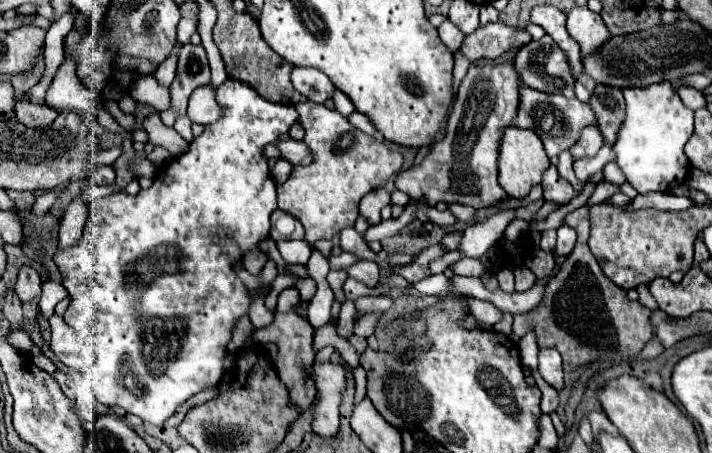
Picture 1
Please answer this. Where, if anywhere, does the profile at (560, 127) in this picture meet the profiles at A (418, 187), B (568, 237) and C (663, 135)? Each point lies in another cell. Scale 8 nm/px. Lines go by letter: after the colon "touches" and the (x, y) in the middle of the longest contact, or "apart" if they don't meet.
A: touches (518, 103)
B: apart
C: apart

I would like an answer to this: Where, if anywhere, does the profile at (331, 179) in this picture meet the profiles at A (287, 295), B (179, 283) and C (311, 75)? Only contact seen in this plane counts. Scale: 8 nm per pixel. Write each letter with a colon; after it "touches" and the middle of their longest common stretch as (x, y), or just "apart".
A: apart
B: touches (276, 195)
C: touches (313, 102)

